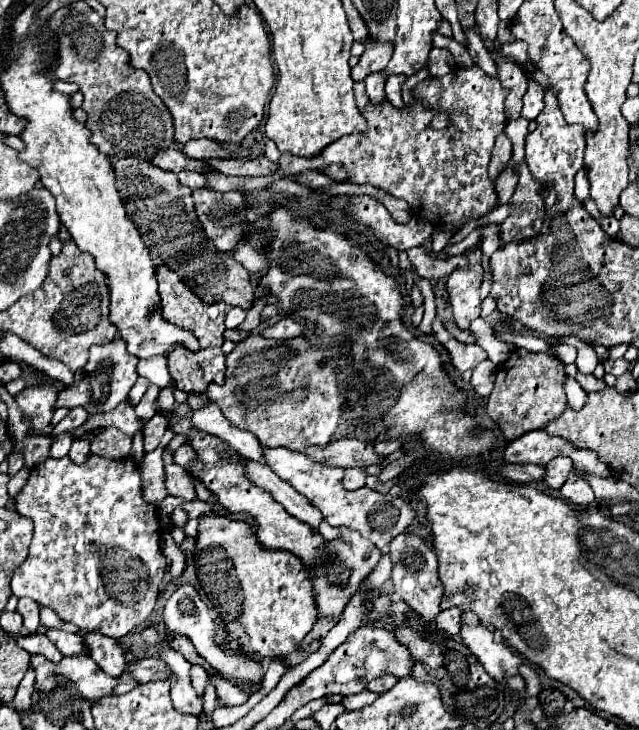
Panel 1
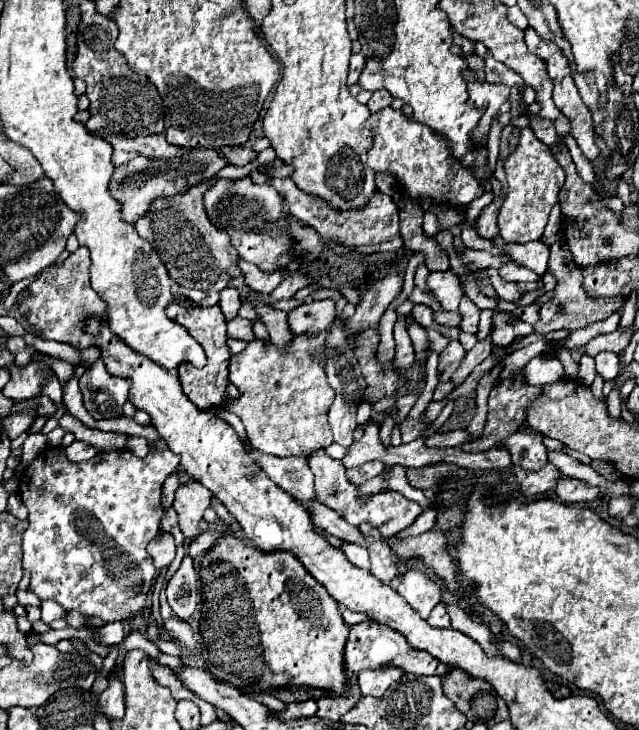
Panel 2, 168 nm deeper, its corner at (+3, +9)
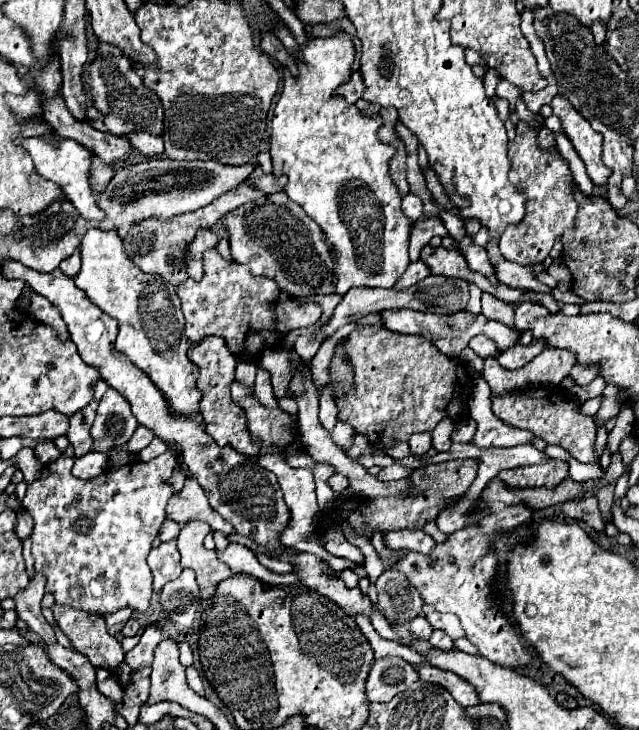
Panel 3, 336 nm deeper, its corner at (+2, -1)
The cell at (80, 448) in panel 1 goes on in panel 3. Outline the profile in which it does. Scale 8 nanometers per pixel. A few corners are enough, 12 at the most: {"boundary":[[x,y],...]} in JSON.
{"boundary":[[103,453],[75,459],[73,475],[95,479],[107,469]]}

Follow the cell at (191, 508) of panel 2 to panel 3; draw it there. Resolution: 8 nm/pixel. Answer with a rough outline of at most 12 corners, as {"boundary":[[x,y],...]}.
{"boundary":[[187,523],[177,539],[181,567],[197,575],[201,599],[233,575],[203,547],[207,523]]}

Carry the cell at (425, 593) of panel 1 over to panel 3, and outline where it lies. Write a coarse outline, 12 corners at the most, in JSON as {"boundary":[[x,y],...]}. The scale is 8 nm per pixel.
{"boundary":[[425,615],[409,623],[409,631],[417,635],[415,639],[431,637],[433,629]]}

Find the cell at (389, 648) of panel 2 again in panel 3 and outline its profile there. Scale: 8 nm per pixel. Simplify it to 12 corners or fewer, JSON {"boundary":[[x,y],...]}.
{"boundary":[[431,665],[419,667],[423,681],[445,687],[459,705],[479,705],[465,679]]}

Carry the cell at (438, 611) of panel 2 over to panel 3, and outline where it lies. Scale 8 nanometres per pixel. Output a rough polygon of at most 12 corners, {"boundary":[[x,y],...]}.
{"boundary":[[433,631],[431,647],[449,651],[453,639],[443,631]]}

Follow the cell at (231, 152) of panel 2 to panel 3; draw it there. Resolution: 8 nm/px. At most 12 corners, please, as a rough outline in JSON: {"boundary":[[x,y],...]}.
{"boundary":[[273,173],[263,175],[253,185],[265,195],[281,191],[285,187],[283,179]]}

